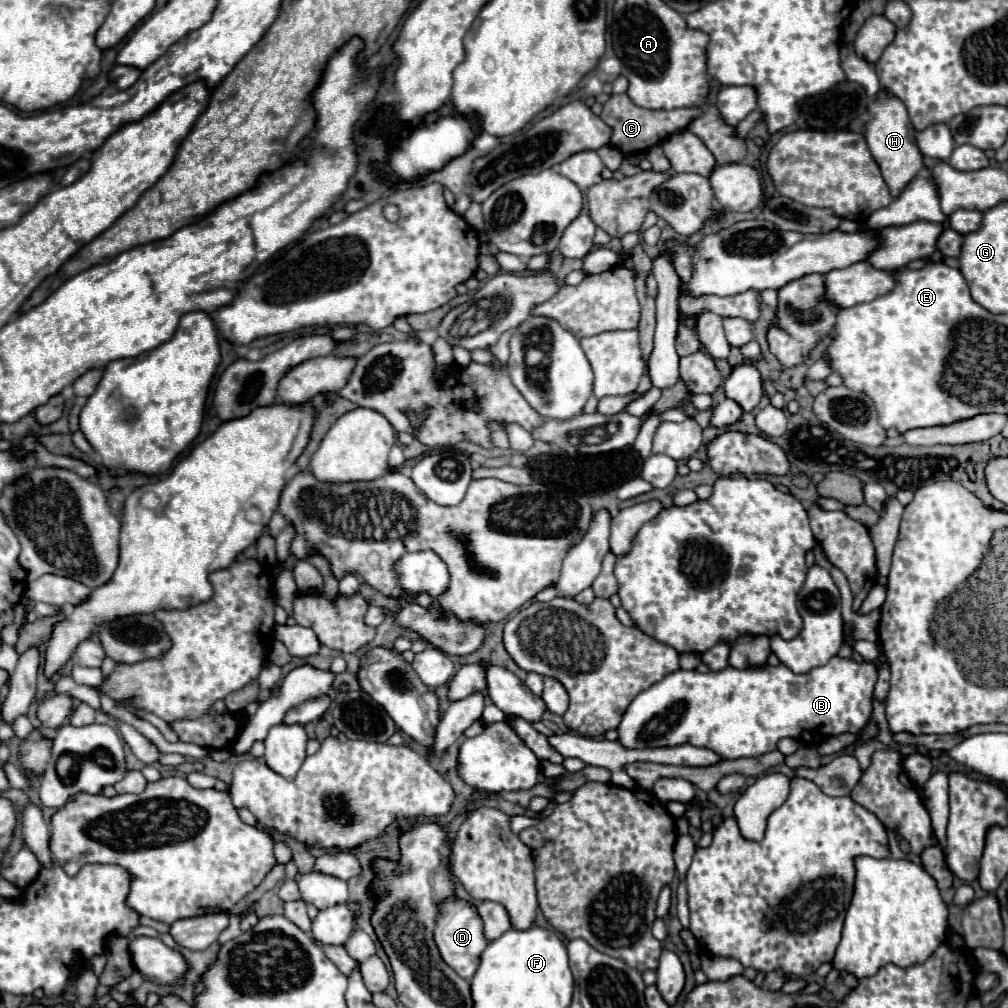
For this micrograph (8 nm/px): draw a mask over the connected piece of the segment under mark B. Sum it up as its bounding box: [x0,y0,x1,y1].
[617,656,877,760]

